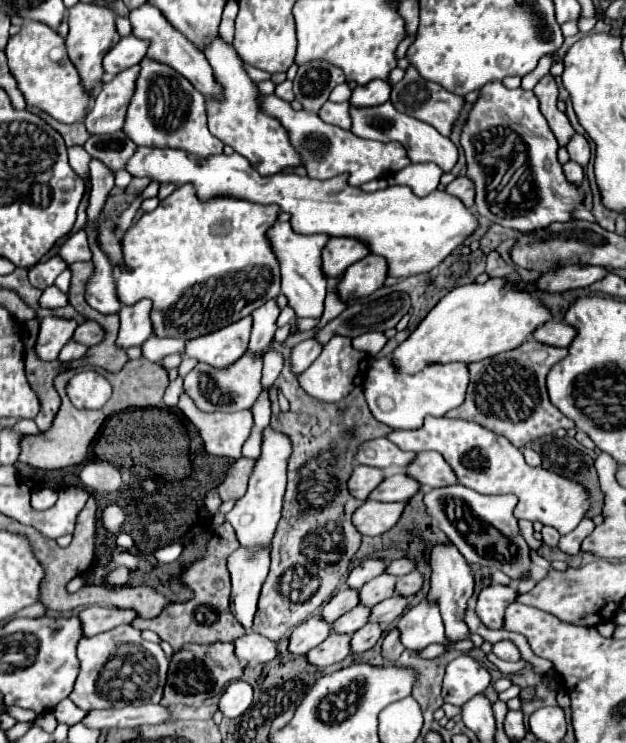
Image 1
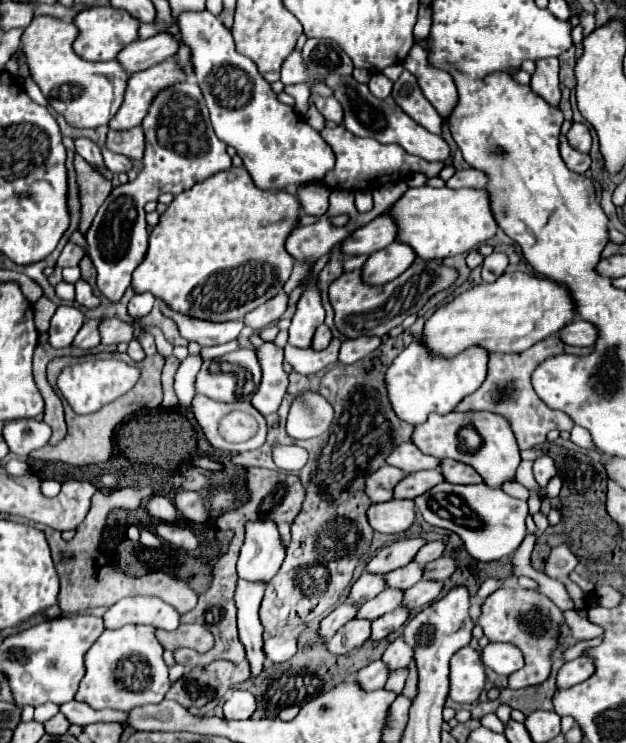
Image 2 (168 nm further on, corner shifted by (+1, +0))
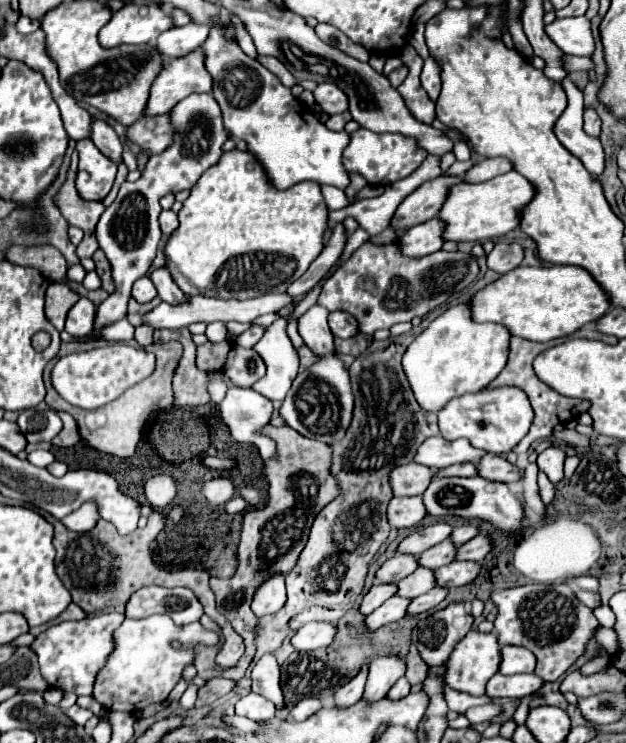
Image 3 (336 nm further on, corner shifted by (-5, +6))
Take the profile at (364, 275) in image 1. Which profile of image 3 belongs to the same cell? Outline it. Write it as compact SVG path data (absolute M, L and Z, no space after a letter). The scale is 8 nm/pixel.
M438 218L410 228L400 238L402 254L406 254L410 258L420 258L420 256L428 256L428 254L438 252L444 244L442 228L446 228L446 224L442 224L442 220L438 220Z

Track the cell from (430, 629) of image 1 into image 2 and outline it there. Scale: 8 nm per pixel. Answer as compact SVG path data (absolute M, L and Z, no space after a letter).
M402 636L394 638L390 642L390 646L386 648L382 660L388 664L390 670L396 670L396 668L402 668L402 666L408 666L412 662L412 650L410 646L404 642Z

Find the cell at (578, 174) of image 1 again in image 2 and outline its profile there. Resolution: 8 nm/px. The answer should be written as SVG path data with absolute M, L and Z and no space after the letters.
M560 138L560 154L566 162L566 166L572 170L572 172L578 172L578 174L584 174L588 168L590 168L590 156L588 154L580 154L578 150L572 150L566 142L566 138Z

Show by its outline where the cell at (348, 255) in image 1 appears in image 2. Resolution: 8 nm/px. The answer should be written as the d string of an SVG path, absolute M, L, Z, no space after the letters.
M382 216L382 218L372 220L366 226L358 228L352 236L348 236L340 244L340 252L344 256L358 256L358 254L370 256L372 252L378 252L384 246L392 244L394 238L396 238L396 226L394 226L392 218Z

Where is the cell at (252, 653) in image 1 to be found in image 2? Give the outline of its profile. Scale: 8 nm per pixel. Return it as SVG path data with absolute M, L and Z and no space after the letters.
M268 638L268 640L264 640L264 654L274 664L276 662L286 662L296 654L296 640Z

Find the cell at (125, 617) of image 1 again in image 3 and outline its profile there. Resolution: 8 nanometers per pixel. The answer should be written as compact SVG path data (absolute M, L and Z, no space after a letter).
M146 586L130 598L126 604L126 616L146 618L150 614L168 614L174 624L186 626L190 622L198 622L204 614L204 608L190 588Z

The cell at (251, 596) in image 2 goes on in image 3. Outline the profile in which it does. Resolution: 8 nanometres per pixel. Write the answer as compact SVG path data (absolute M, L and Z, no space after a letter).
M264 654L252 668L252 692L272 700L278 710L286 708L280 688L280 666L272 654Z

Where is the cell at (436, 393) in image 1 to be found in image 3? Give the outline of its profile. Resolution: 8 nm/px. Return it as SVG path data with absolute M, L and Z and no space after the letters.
M468 300L464 304L458 304L450 310L446 310L422 334L418 334L414 338L414 342L408 346L408 350L404 354L404 360L402 360L402 366L404 366L404 372L408 376L408 382L414 390L414 396L416 396L418 404L424 410L438 412L446 406L448 400L486 388L506 366L508 352L510 352L510 332L508 332L508 328L504 328L502 324L490 324L490 322L488 324L476 324L472 320L472 308L470 308L470 300Z

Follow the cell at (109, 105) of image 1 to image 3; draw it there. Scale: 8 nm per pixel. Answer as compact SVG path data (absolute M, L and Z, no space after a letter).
M202 48L174 60L164 60L164 70L154 80L146 114L168 114L178 100L194 92L210 92L212 80L204 66Z

